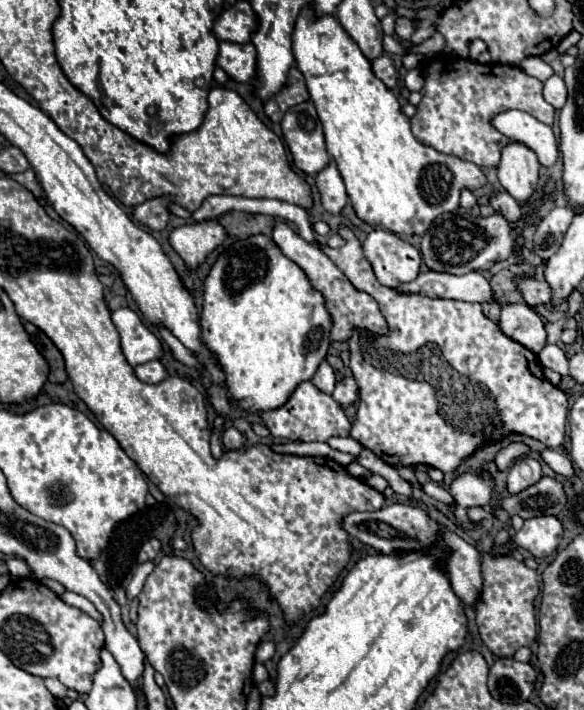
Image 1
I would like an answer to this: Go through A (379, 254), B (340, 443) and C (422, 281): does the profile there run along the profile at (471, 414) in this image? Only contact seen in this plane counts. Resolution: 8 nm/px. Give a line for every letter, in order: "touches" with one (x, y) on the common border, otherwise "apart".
A: touches (373, 269)
B: touches (357, 440)
C: touches (438, 297)

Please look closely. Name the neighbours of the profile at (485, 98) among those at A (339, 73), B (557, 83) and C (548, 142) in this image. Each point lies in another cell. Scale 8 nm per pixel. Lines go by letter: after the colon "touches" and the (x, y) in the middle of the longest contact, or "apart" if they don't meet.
A: touches (439, 150)
B: touches (546, 100)
C: touches (519, 110)

